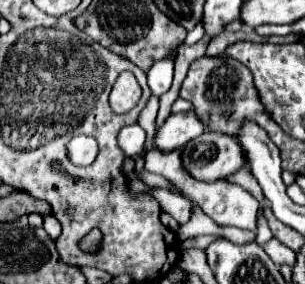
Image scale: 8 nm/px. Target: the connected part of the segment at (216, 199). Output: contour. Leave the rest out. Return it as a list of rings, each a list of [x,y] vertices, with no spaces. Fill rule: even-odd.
[[[152,149],[144,155],[144,161],[146,161],[146,169],[150,173],[158,173],[158,175],[166,177],[180,191],[182,197],[198,203],[200,209],[208,217],[212,217],[218,225],[234,225],[234,227],[248,229],[248,231],[256,229],[256,215],[260,209],[260,203],[246,189],[242,189],[240,185],[232,185],[228,179],[220,179],[220,181],[212,181],[212,183],[194,179],[182,165],[182,149],[174,149],[168,153]]]

